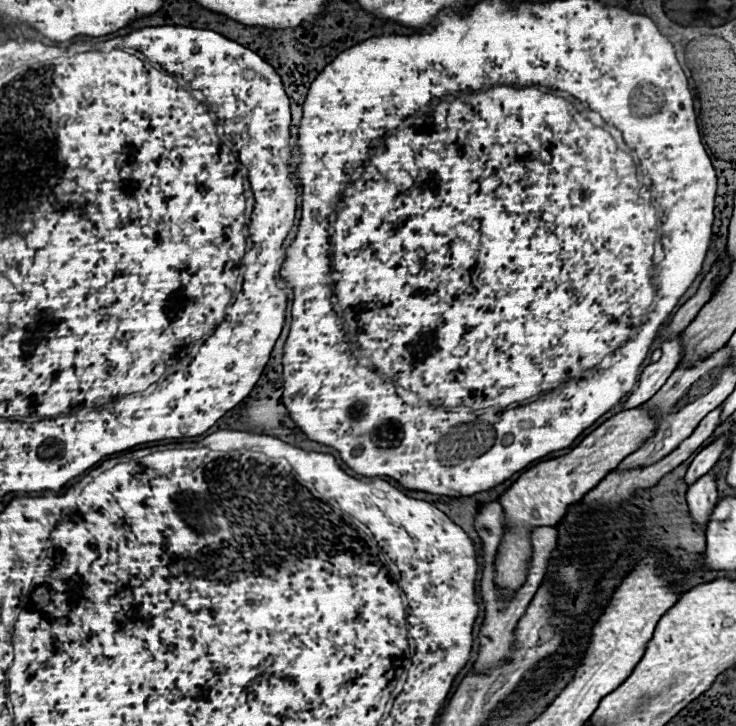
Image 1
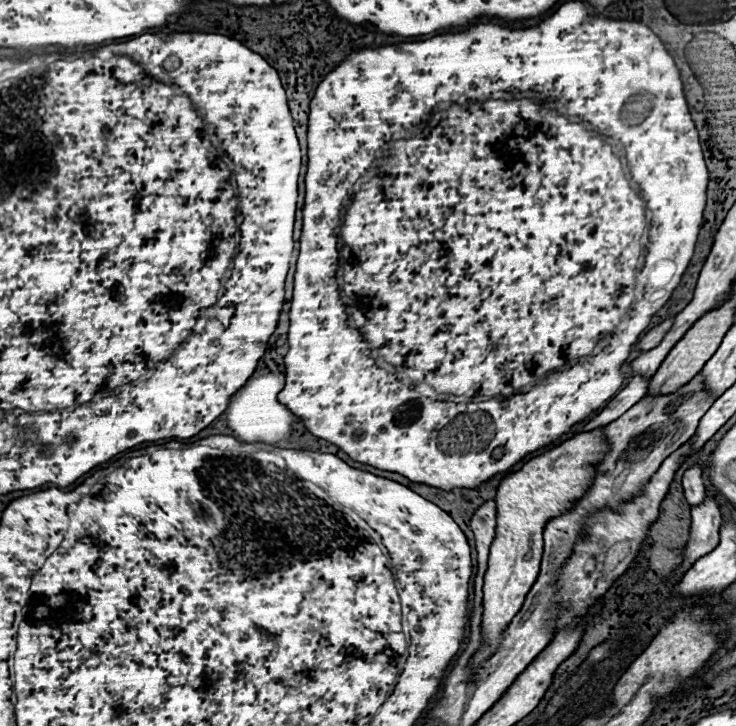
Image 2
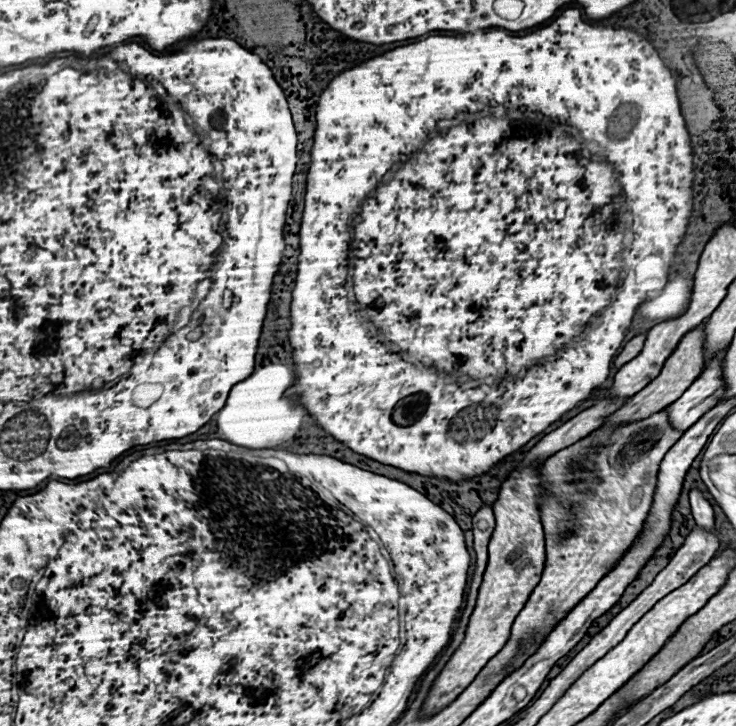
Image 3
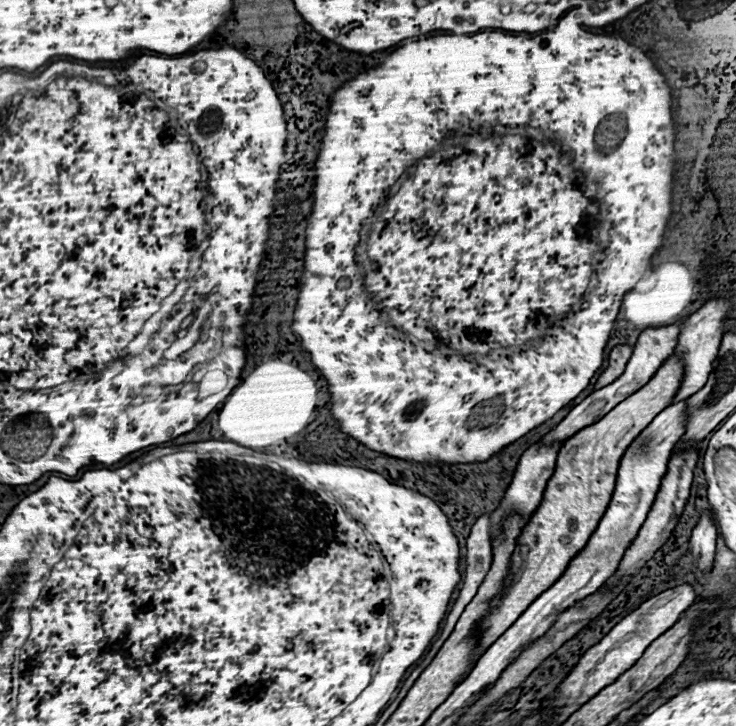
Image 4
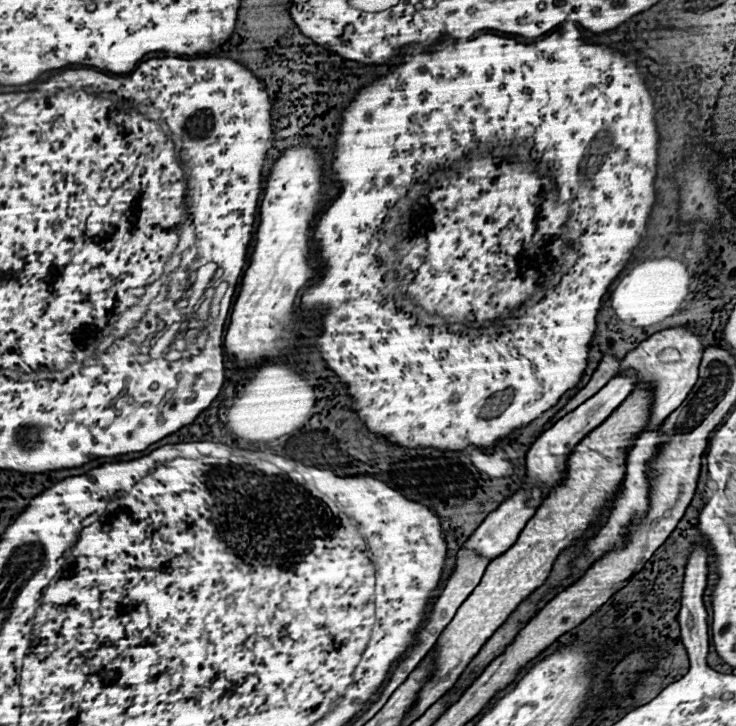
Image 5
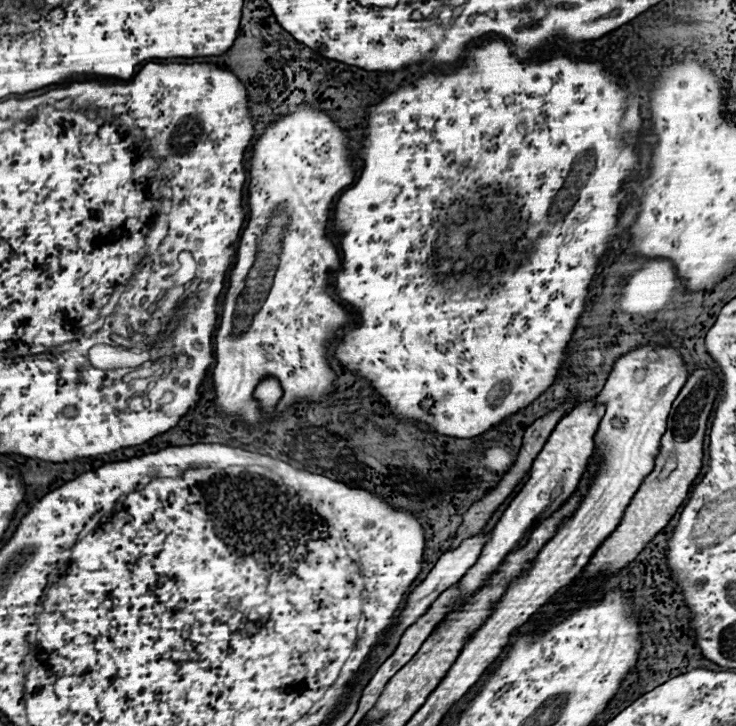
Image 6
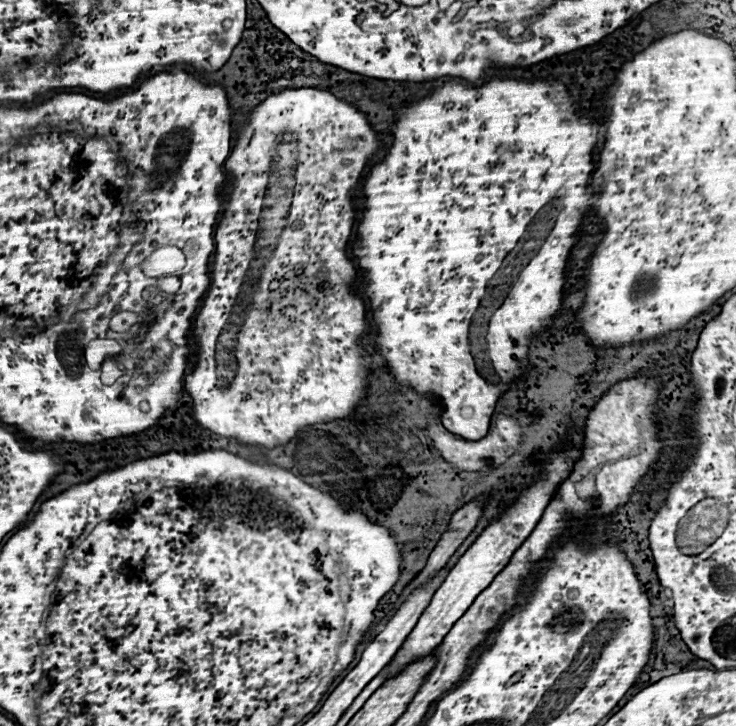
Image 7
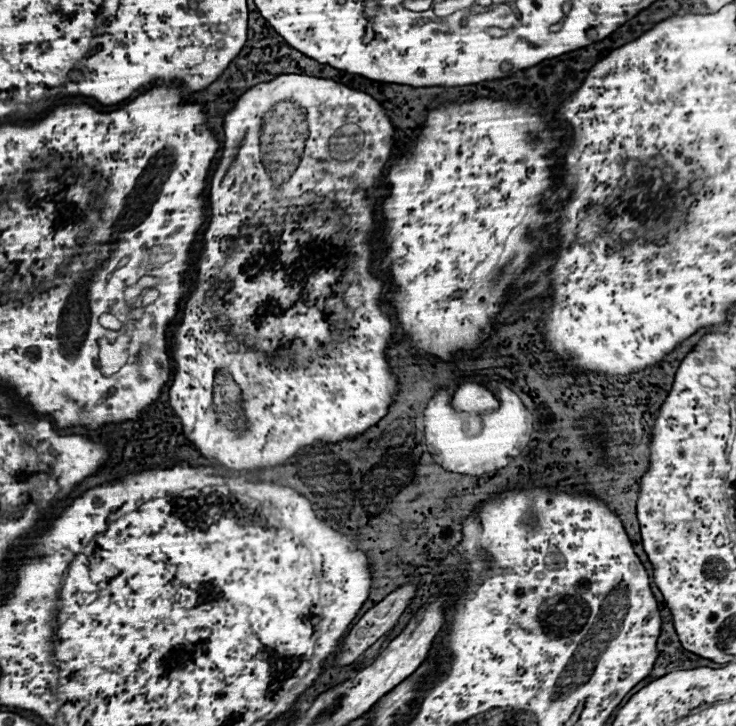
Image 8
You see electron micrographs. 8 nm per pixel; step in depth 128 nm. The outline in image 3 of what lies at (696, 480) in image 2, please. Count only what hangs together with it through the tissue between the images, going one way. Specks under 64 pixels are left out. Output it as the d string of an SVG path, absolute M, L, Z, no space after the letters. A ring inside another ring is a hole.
M700 490L690 492L690 504L692 504L692 516L696 520L696 526L706 532L712 532L714 530L712 504L704 498L704 494Z

